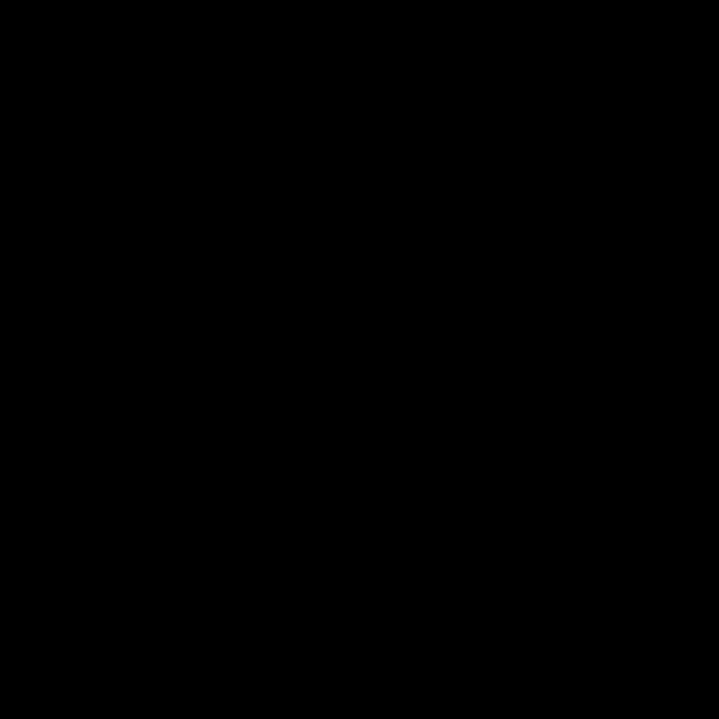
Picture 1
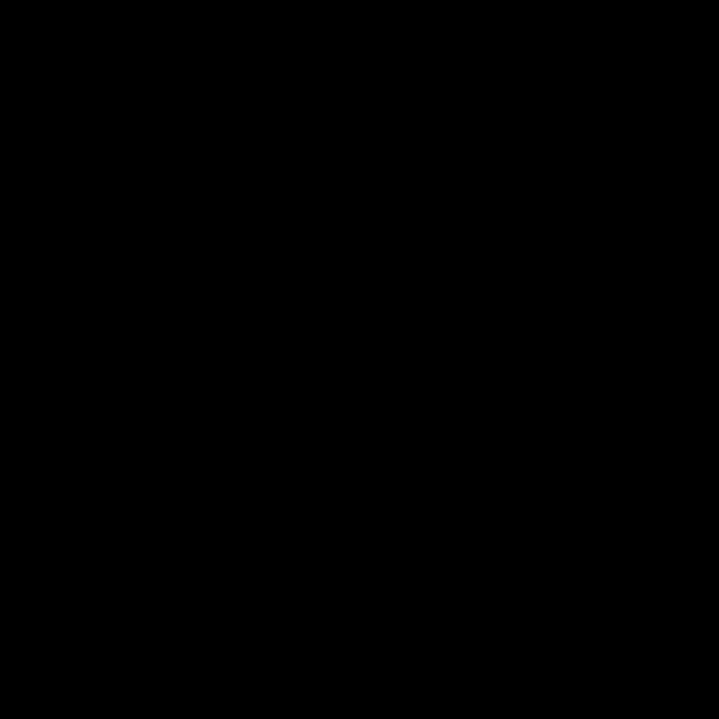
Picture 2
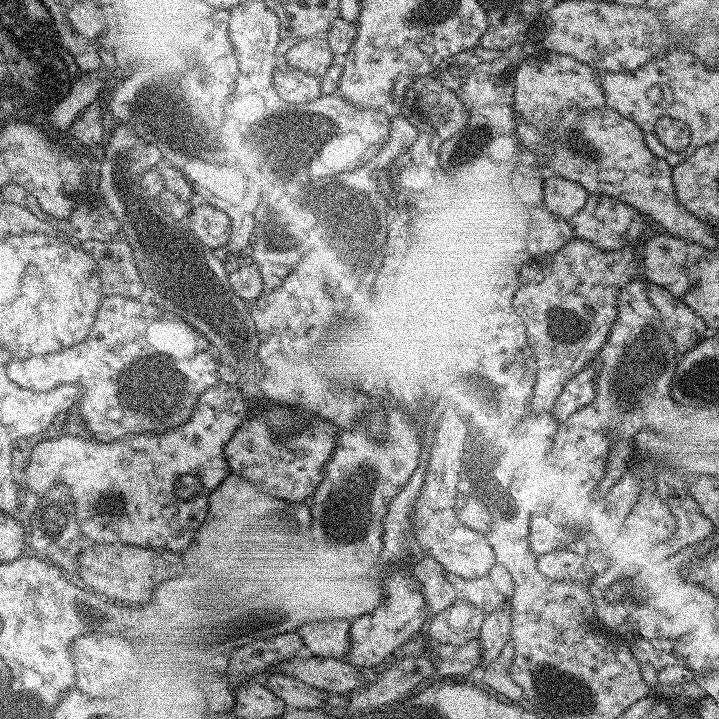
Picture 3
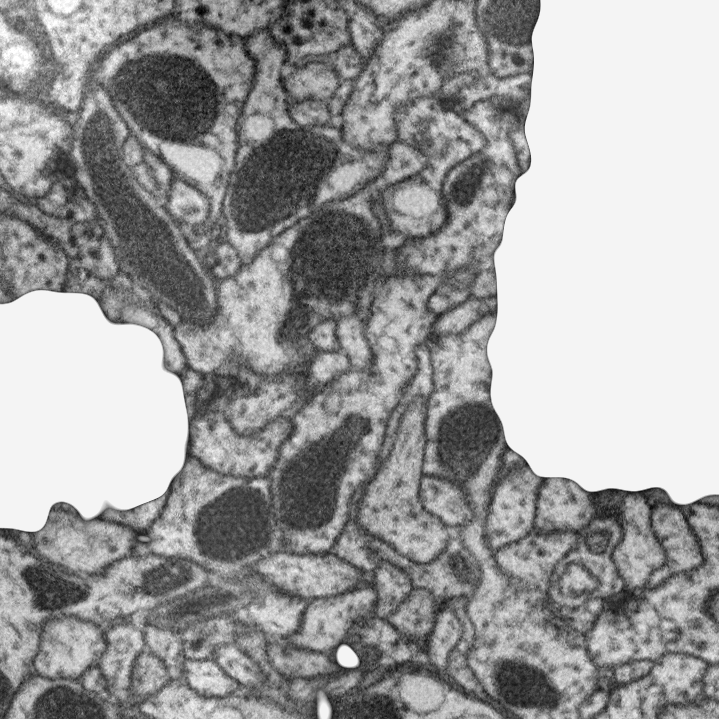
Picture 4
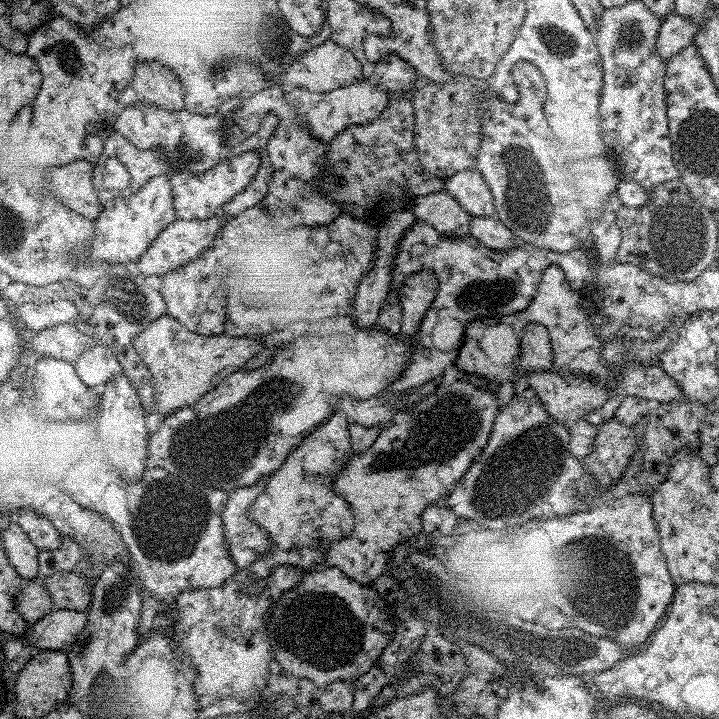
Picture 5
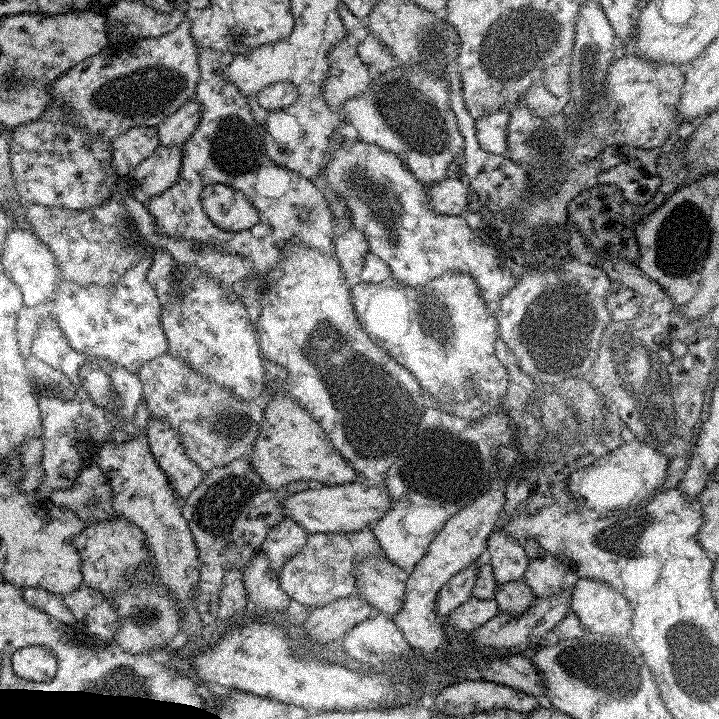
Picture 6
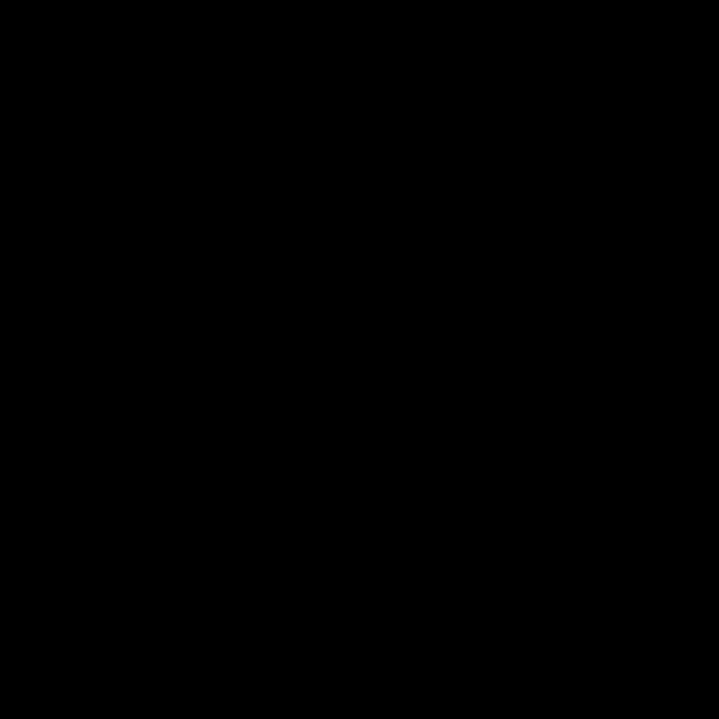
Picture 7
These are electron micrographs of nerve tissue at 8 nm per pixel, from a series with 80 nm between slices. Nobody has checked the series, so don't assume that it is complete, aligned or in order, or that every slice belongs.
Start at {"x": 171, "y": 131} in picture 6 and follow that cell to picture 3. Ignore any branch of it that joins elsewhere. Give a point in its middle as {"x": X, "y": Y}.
{"x": 528, "y": 182}

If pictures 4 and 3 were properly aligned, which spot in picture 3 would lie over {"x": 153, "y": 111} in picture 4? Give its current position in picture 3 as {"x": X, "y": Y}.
{"x": 178, "y": 133}

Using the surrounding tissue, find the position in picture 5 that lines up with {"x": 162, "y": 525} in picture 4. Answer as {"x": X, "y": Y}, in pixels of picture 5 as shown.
{"x": 172, "y": 590}

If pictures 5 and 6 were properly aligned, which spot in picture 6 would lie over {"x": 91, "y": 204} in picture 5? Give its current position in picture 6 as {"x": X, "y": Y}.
{"x": 121, "y": 531}

